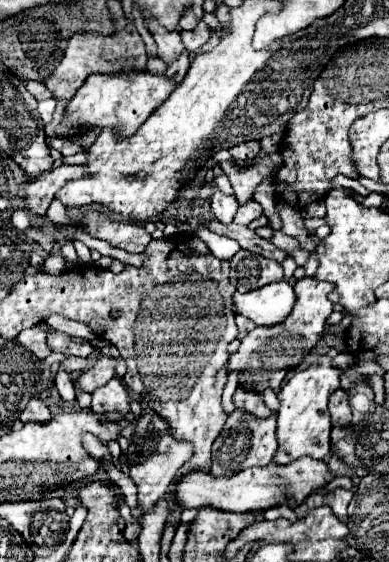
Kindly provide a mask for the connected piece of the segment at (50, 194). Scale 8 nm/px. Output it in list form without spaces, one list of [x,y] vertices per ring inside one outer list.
[[[63,164],[59,168],[53,168],[51,172],[45,172],[41,176],[37,176],[35,180],[31,180],[25,188],[25,208],[35,212],[35,216],[43,216],[49,208],[49,204],[55,198],[55,192],[65,186],[65,182],[69,180],[77,180],[83,178],[87,174],[85,164],[79,166],[69,166]]]

